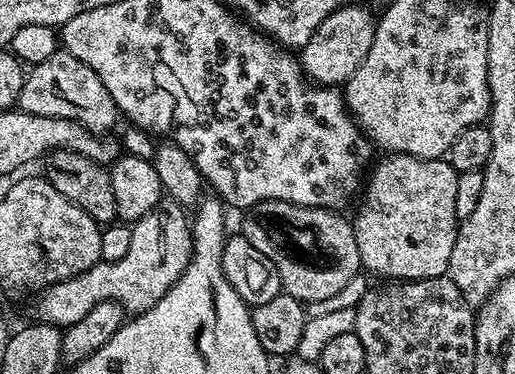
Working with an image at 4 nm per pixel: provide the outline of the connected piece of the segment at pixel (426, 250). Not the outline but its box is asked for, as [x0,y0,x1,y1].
[352,153,460,279]

